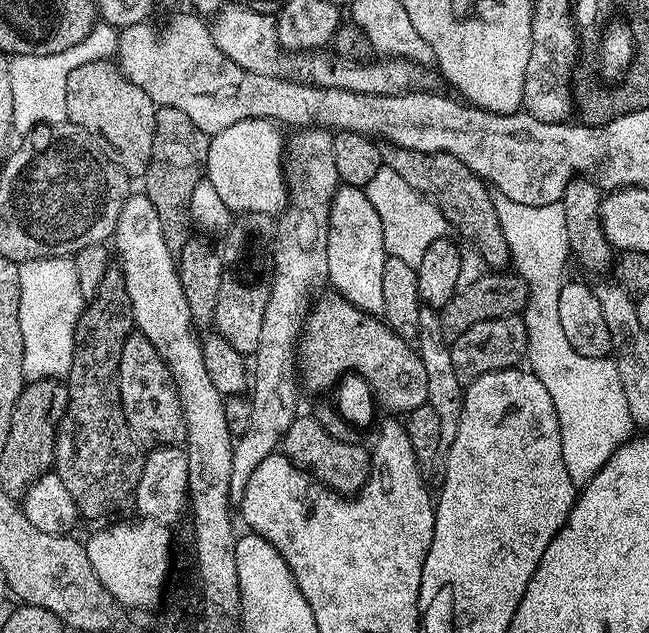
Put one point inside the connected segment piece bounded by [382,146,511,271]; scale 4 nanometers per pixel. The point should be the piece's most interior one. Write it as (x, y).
(463, 198)

